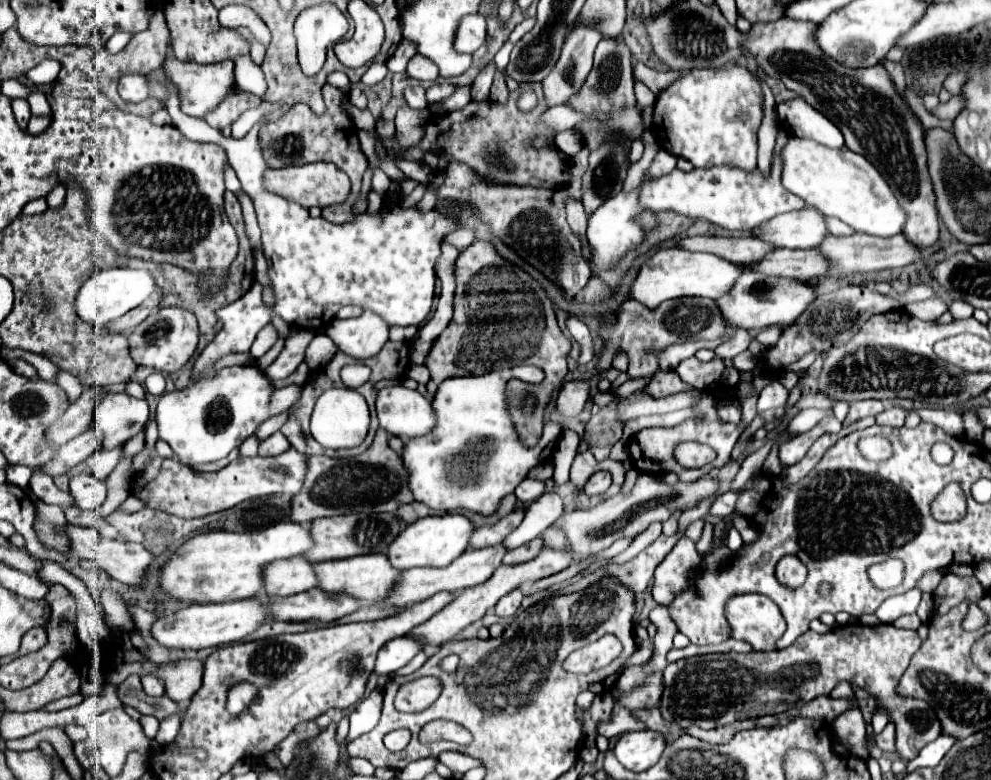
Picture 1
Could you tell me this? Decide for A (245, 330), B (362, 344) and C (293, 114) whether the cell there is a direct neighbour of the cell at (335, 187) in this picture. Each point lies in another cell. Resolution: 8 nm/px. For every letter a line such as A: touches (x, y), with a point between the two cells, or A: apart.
A: touches (279, 195)
B: apart
C: touches (310, 162)

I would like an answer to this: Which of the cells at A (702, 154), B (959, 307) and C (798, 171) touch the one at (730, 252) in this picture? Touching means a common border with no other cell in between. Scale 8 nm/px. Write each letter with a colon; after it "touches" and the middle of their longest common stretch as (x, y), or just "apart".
A: apart
B: apart
C: apart

